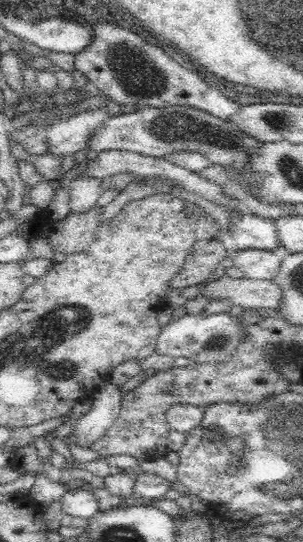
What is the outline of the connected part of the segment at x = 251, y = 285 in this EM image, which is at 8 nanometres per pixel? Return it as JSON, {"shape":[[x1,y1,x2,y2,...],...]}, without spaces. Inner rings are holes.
{"shape":[[226,275,216,281,202,284,202,292,214,298,226,298,232,305,241,305,246,309,274,309,282,305,282,288,274,281,248,278,230,278]]}

